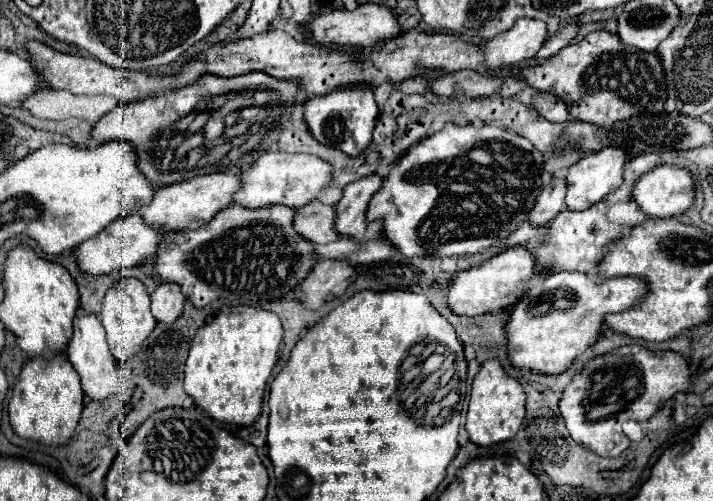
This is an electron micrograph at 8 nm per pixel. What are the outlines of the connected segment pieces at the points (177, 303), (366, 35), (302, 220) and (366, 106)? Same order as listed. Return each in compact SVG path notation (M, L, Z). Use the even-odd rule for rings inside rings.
M162 282L152 294L152 314L158 322L170 324L174 322L184 308L184 296L178 288L178 284L172 282Z
M362 4L356 10L332 10L328 14L314 18L306 26L312 30L312 38L322 44L328 44L330 40L334 44L348 44L348 46L358 46L358 48L376 46L380 42L398 38L398 34L402 32L402 26L396 14L390 8L376 6L376 4Z
M312 200L310 204L302 206L296 212L294 228L300 236L312 240L314 244L330 244L342 238L334 228L334 220L336 220L334 206L326 206L318 200Z
M346 86L332 90L324 96L308 98L304 106L304 118L312 136L320 144L342 150L348 156L358 156L372 142L372 130L378 118L378 106L370 86Z

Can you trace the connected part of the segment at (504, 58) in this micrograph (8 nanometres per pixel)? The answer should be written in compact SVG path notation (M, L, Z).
M522 18L514 24L514 28L482 42L480 48L484 52L484 64L492 70L516 66L524 60L534 58L546 38L546 24Z

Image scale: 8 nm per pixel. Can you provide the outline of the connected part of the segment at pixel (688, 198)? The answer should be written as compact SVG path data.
M656 166L654 170L640 176L632 190L632 198L638 202L640 210L650 218L676 218L682 216L694 204L694 180L688 168L680 166Z

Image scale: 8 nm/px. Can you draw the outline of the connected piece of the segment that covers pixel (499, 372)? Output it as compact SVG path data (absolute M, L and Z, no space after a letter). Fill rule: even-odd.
M498 358L486 360L486 364L480 366L472 382L472 394L466 414L466 430L470 440L478 446L490 446L494 442L504 442L514 438L524 418L524 402L526 396L520 382L504 372Z

